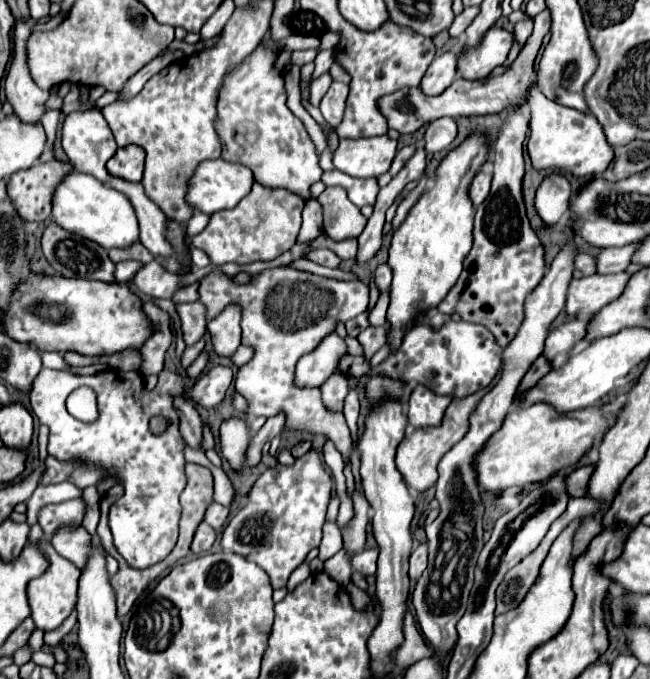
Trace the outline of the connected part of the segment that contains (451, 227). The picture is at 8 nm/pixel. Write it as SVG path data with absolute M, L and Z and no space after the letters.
M482 134L466 138L440 162L436 186L420 196L404 224L392 236L388 266L392 268L394 280L386 314L386 338L392 352L400 348L404 334L412 326L416 326L426 312L438 308L438 304L448 296L448 292L460 278L464 258L468 256L472 246L474 208L468 200L468 184L484 162L486 138Z

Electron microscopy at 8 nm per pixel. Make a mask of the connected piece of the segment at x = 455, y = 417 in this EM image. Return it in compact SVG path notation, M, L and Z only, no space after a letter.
M502 368L498 370L496 378L492 380L492 384L488 388L482 388L480 392L474 392L466 398L454 398L452 404L448 406L442 422L438 426L426 426L426 428L418 428L412 436L406 436L400 446L398 446L398 454L396 454L396 464L398 464L398 470L404 474L404 480L408 486L424 492L426 488L430 488L436 480L438 480L438 462L442 460L442 456L448 452L448 448L452 448L456 442L460 442L466 432L468 432L468 418L470 414L476 410L476 406L480 404L480 400L500 382L502 378Z

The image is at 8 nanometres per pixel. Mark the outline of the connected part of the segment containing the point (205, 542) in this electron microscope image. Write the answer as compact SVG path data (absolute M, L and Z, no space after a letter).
M202 522L194 534L194 540L192 540L192 552L194 554L202 554L202 552L208 552L212 548L216 540L216 530L212 530L206 522Z

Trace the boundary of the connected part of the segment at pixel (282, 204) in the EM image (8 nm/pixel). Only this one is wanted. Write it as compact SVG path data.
M254 184L252 192L244 196L236 208L212 214L204 232L192 238L192 246L202 248L210 256L212 264L234 262L242 266L256 260L274 260L296 244L302 226L302 208L304 200L298 194L284 188Z

